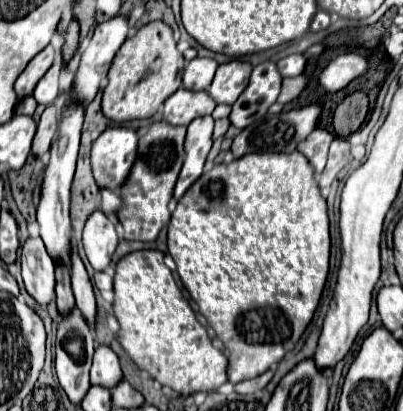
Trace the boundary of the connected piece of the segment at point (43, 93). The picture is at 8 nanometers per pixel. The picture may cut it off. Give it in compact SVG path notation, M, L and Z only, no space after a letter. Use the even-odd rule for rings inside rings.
M55 61L33 91L33 97L37 99L37 103L51 105L55 101L59 93L59 75L61 75L61 61Z

